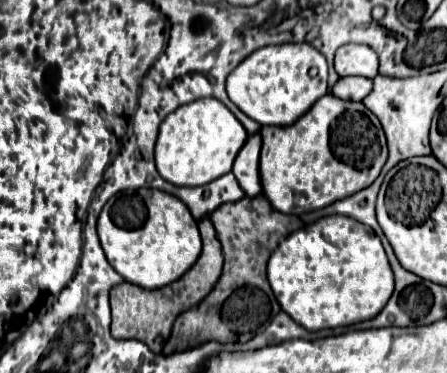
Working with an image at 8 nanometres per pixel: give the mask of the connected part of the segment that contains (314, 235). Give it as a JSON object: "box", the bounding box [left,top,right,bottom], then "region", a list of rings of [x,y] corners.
{"box":[267,216,393,330],"region":[[[325,216],[287,236],[271,254],[267,276],[281,308],[307,330],[337,328],[361,320],[371,320],[383,310],[393,292],[393,270],[389,266],[381,240],[371,228],[347,216]]]}

